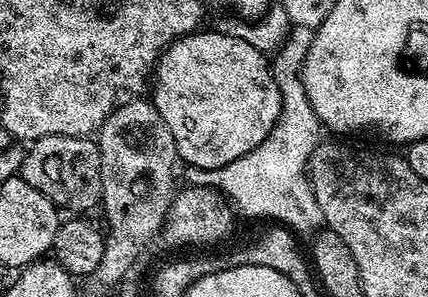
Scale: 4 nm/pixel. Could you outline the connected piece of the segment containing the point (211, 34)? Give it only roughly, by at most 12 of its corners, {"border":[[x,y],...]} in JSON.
{"border":[[216,28],[177,38],[151,101],[194,170],[280,121],[266,55]]}

